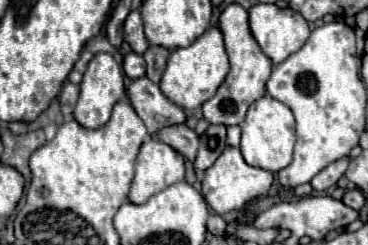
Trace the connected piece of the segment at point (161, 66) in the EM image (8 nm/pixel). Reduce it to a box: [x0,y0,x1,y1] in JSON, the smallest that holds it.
[144,45,170,83]

